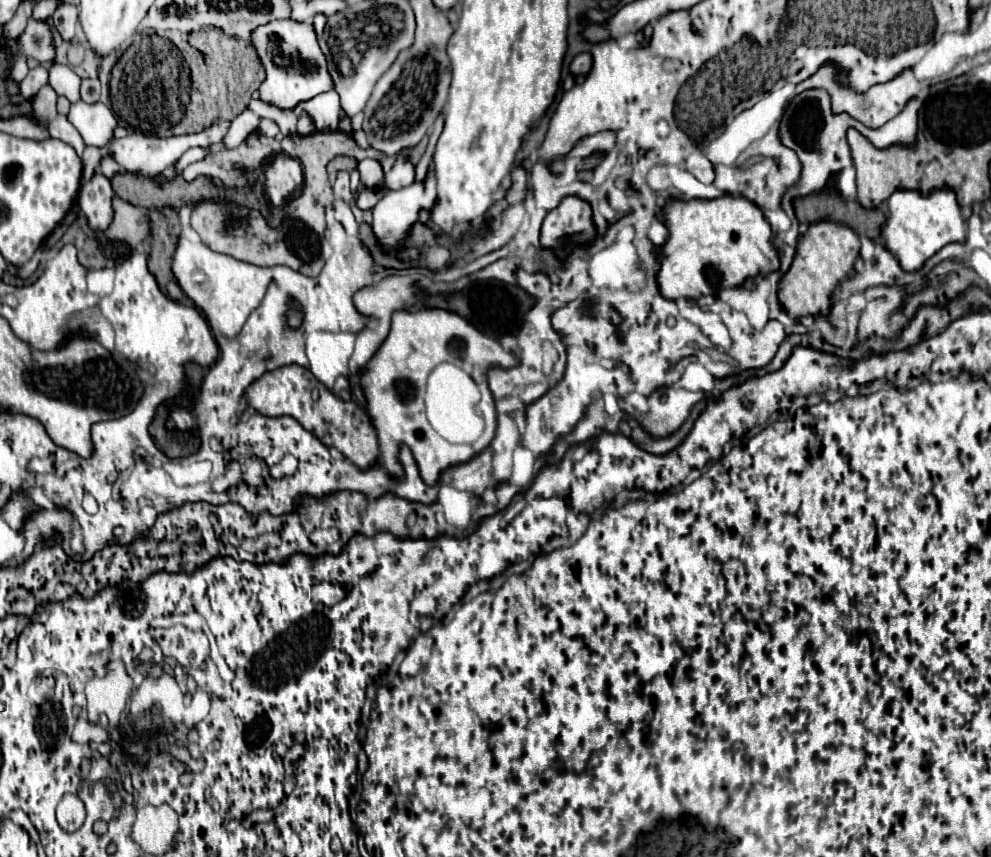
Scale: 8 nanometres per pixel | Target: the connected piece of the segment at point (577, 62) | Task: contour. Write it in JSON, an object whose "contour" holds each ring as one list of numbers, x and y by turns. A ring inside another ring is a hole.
{"contour":[[580,53,580,55,572,61,572,65,570,65,570,71,572,71,576,77,586,75,590,69,592,69,592,53]]}

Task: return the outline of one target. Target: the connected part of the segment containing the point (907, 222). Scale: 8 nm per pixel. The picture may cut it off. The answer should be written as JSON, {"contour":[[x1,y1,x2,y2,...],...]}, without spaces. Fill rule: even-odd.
{"contour":[[950,189,932,191,928,197,922,197,918,191,894,191,888,199,888,211,890,217,882,227,882,241,898,257,904,271,916,273,944,245,966,241,966,221]]}

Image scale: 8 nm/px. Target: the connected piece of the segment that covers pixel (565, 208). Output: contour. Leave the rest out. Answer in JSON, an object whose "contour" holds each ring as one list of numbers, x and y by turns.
{"contour":[[576,195,564,197,542,221,540,247,554,251,562,263,574,249,586,253,594,241,596,225,592,221,592,207]]}

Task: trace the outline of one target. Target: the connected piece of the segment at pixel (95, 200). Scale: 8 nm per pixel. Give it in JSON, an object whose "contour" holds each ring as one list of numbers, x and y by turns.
{"contour":[[96,171,88,187,82,187,78,197,78,205,84,211,88,219,88,227,92,231,104,231,110,227,114,215,112,199,114,199,114,191,110,179,106,179,100,171]]}

